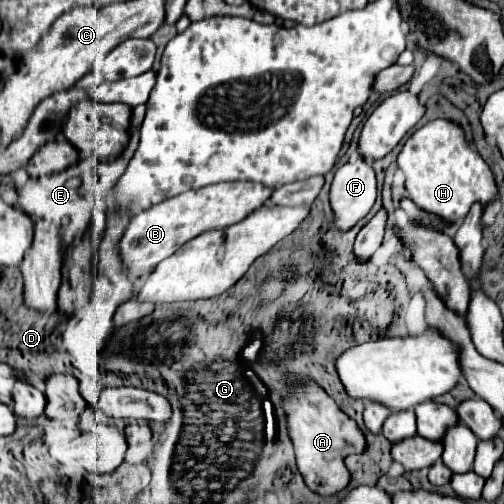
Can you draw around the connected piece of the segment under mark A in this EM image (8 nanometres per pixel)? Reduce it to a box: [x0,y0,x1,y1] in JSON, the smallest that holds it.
[284,382,366,496]

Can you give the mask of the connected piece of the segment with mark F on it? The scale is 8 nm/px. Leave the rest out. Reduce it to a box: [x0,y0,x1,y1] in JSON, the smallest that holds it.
[330,158,376,232]

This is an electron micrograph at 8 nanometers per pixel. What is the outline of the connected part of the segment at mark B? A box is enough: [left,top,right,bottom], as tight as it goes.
[118,180,274,278]

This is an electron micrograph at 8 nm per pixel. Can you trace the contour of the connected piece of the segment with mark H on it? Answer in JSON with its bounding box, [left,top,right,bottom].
[398,120,498,224]

